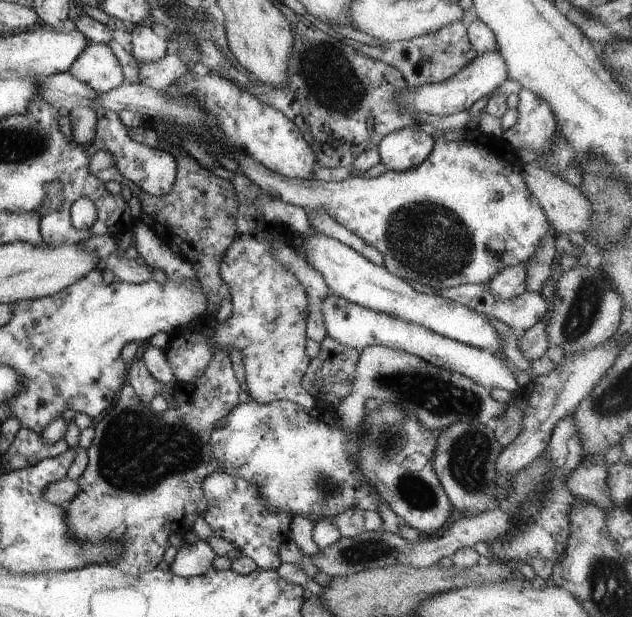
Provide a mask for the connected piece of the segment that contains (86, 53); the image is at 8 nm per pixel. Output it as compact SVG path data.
M89 43L72 62L67 73L99 95L125 82L121 65L108 43Z

